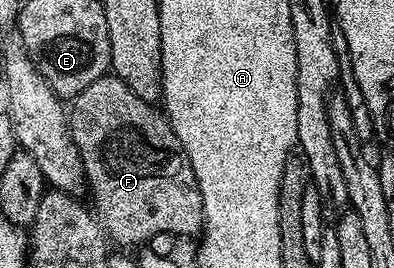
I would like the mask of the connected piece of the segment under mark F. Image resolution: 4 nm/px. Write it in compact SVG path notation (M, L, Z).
M105 75L94 79L94 83L90 83L90 87L83 89L77 97L71 98L70 124L72 126L72 142L78 147L80 158L84 164L86 189L89 194L92 192L92 205L96 208L96 213L100 216L100 221L104 224L105 231L118 244L140 247L147 243L152 236L158 235L160 232L173 233L175 235L185 233L186 236L192 237L196 232L197 236L205 228L202 195L198 187L198 179L194 175L194 167L190 167L190 159L186 155L178 135L172 130L172 125L169 123L167 116L153 102L146 99L138 99L138 95L134 95L134 91L130 91L130 87L126 87L126 83L122 83L122 79L118 79L114 75Z

